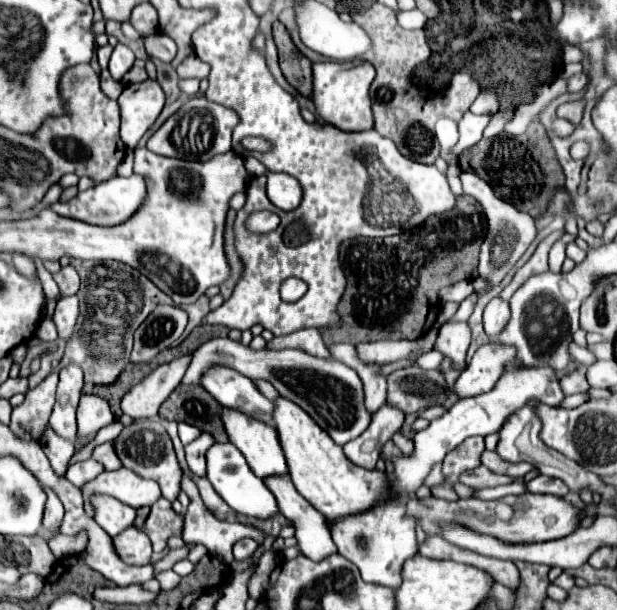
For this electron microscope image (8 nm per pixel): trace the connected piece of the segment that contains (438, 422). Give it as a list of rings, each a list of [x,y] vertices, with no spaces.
[[[518,368],[514,372],[504,374],[496,386],[488,394],[460,398],[452,408],[448,408],[440,418],[432,420],[428,428],[420,430],[414,436],[412,454],[402,454],[392,458],[392,474],[390,474],[390,492],[384,500],[368,508],[366,512],[350,514],[332,522],[332,540],[338,546],[338,552],[354,562],[366,582],[382,584],[388,588],[400,586],[400,570],[402,564],[418,552],[416,540],[416,518],[406,512],[406,504],[414,498],[416,490],[424,484],[434,464],[440,464],[448,452],[452,452],[460,442],[470,436],[488,436],[502,428],[504,420],[516,410],[522,408],[528,400],[540,400],[548,406],[560,406],[564,400],[564,392],[556,374],[550,368]]]

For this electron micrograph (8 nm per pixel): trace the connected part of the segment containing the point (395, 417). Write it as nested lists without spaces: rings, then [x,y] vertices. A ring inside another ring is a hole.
[[[386,402],[380,410],[372,414],[370,426],[358,438],[342,446],[346,458],[360,468],[374,470],[384,440],[390,440],[400,430],[402,422],[404,422],[404,412]]]

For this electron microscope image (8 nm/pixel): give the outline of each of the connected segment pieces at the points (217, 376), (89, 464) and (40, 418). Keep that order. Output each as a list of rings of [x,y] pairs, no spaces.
[[[212,368],[204,374],[202,386],[226,408],[238,410],[260,422],[272,424],[274,402],[268,400],[252,380],[230,368]]]
[[[84,460],[84,462],[76,462],[68,468],[66,480],[70,480],[76,488],[82,488],[86,482],[94,480],[100,472],[102,472],[102,464],[98,464],[94,460]]]
[[[52,372],[42,384],[26,392],[26,400],[12,410],[12,432],[26,440],[40,440],[56,400],[58,374]]]

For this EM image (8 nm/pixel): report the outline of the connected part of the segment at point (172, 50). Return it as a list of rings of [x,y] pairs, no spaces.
[[[152,34],[146,36],[146,52],[162,62],[172,62],[176,56],[176,42],[166,34]]]

